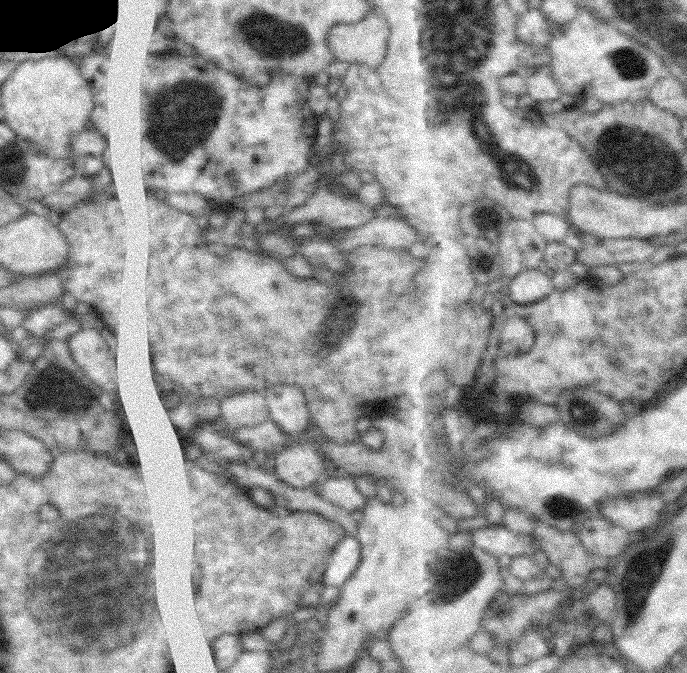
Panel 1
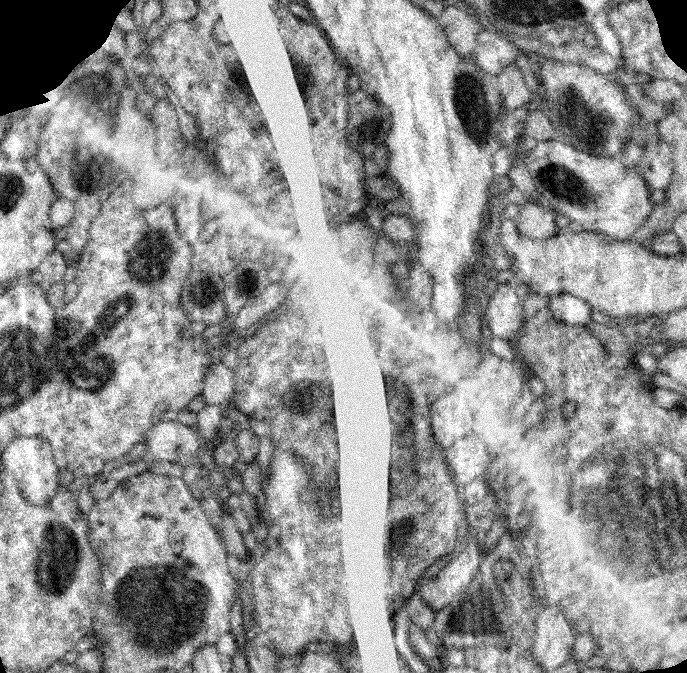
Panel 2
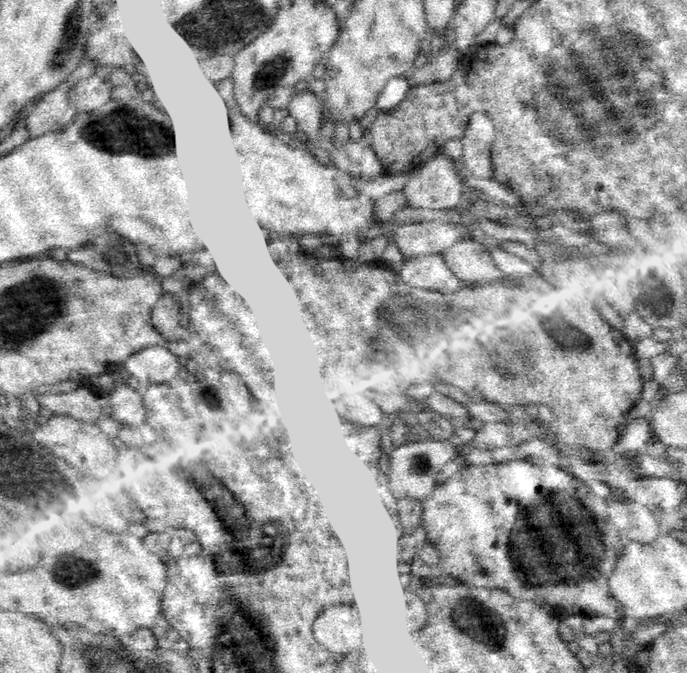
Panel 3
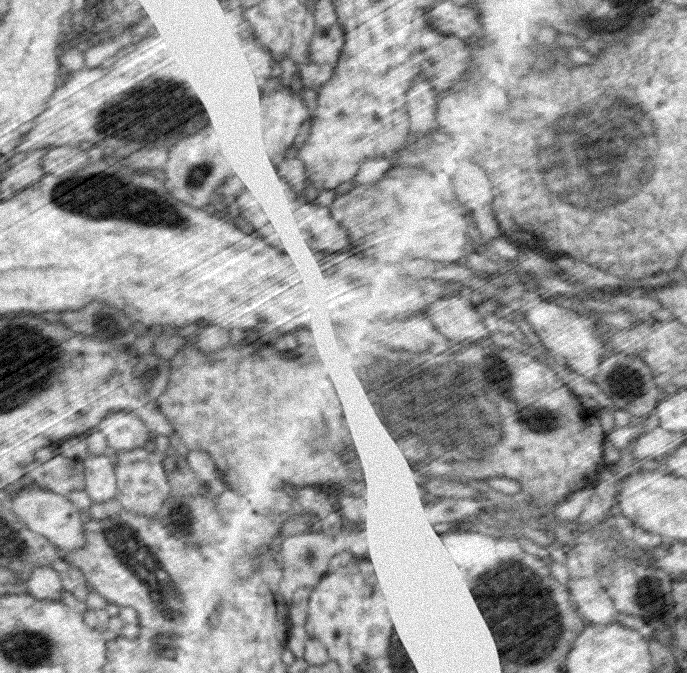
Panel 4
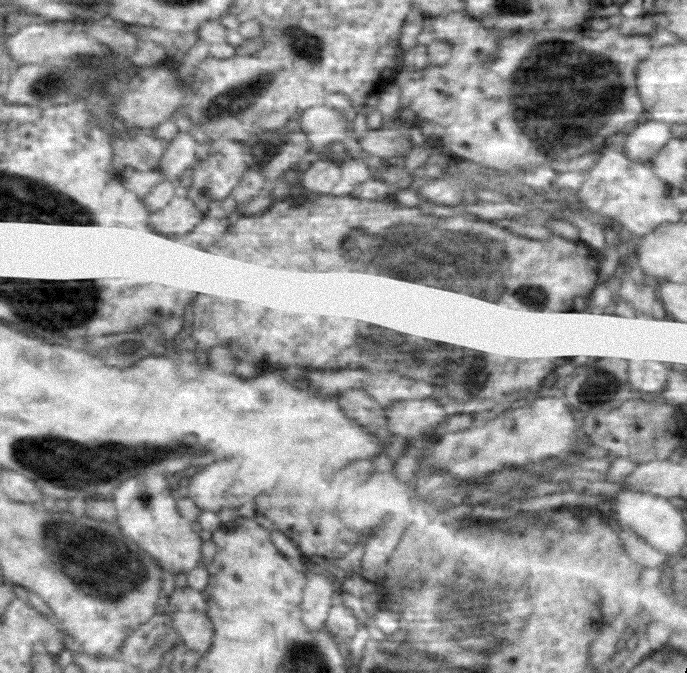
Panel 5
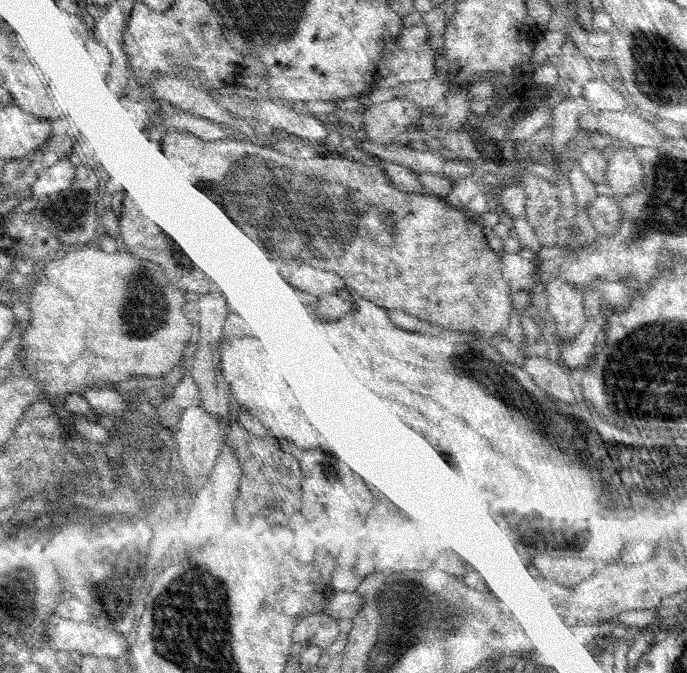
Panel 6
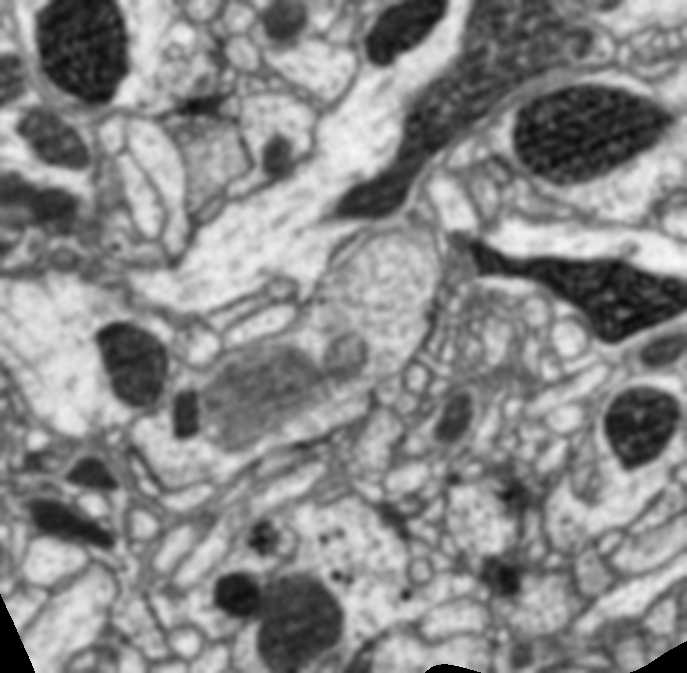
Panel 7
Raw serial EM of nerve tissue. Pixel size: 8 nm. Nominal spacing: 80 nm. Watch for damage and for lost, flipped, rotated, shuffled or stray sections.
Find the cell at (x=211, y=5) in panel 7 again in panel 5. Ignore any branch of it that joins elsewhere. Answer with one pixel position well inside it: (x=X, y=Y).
(x=197, y=631)

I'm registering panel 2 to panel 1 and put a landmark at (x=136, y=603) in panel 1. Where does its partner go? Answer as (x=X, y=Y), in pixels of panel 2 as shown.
(x=644, y=463)

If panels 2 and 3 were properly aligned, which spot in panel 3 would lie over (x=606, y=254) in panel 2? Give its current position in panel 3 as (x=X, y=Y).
(x=351, y=46)

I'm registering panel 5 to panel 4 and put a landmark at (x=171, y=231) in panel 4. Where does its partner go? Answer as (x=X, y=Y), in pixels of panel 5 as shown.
(x=132, y=445)

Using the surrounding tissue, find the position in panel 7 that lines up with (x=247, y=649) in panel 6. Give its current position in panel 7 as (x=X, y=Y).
(x=129, y=2)

